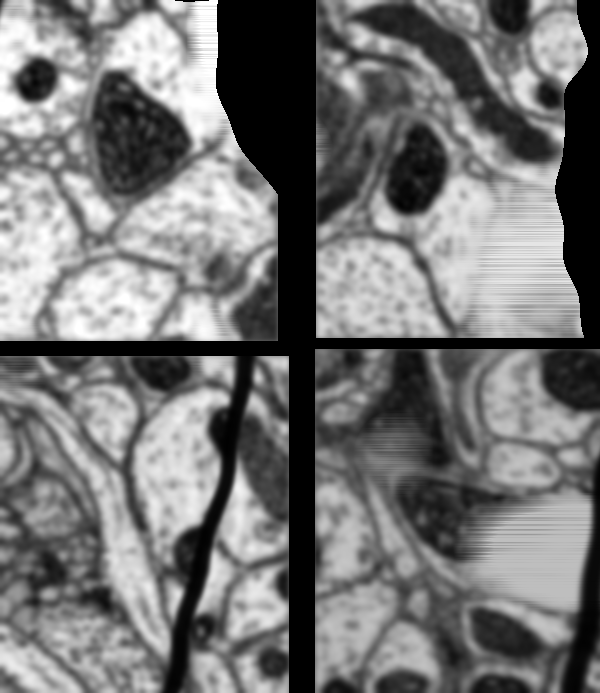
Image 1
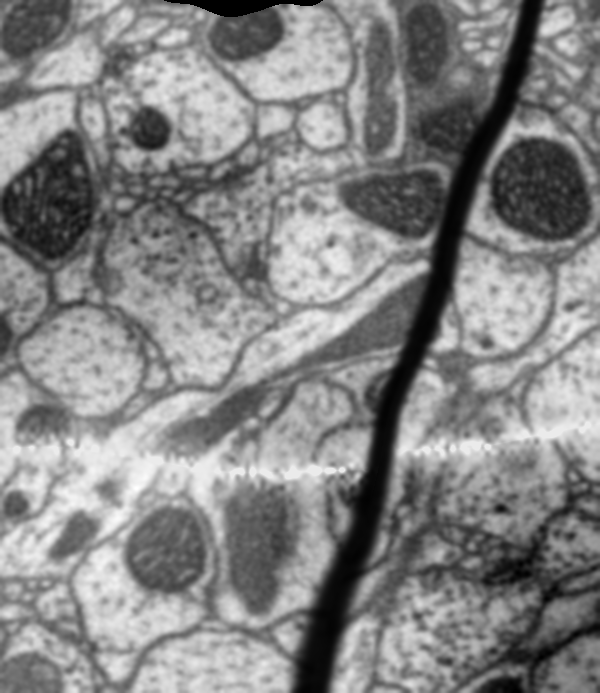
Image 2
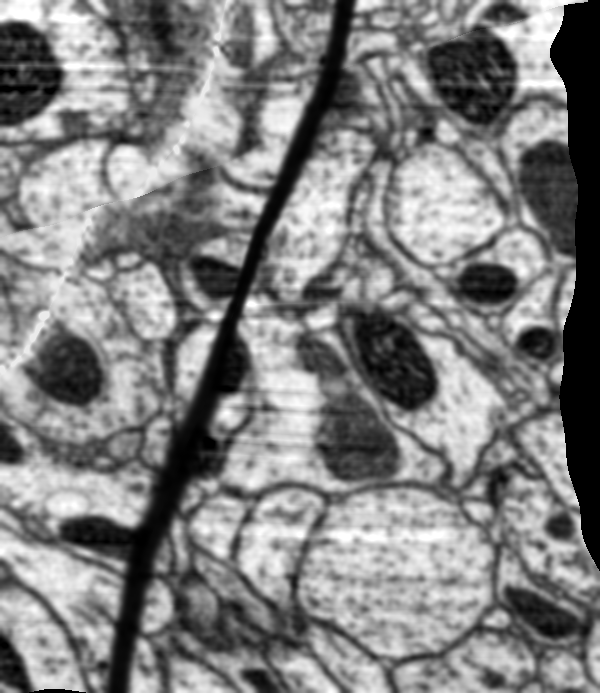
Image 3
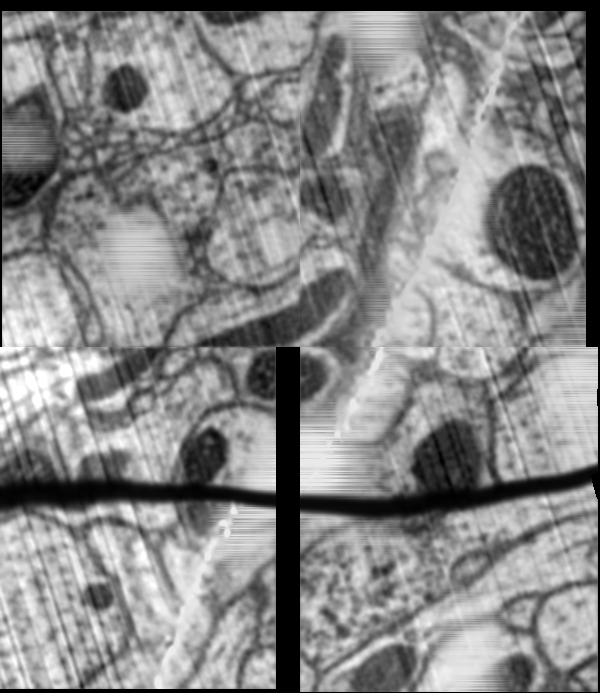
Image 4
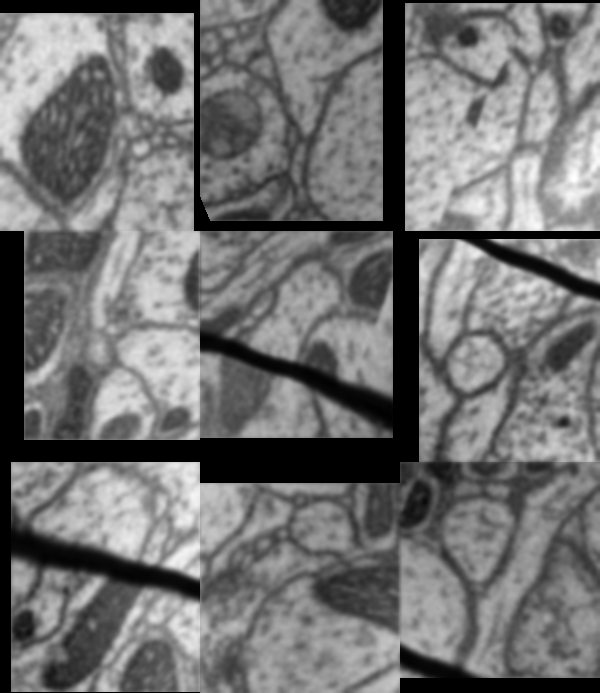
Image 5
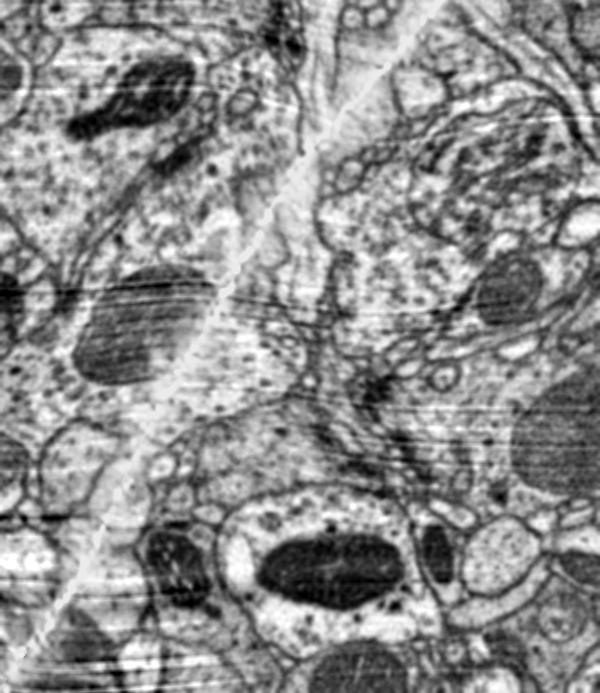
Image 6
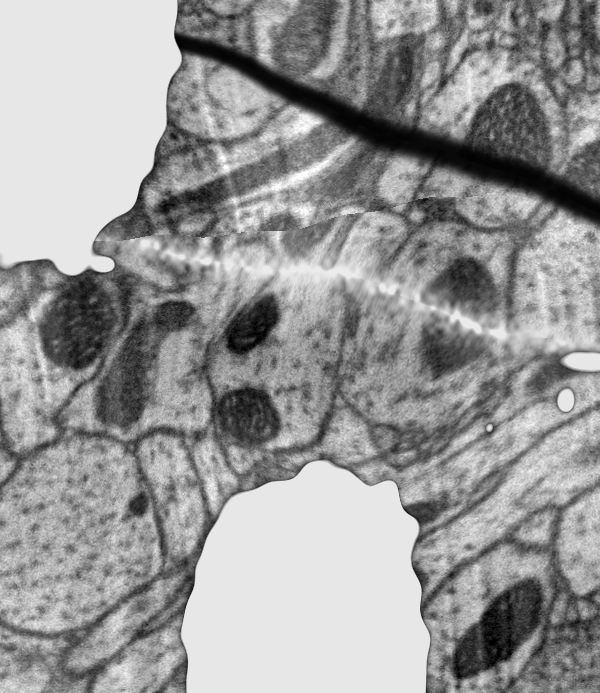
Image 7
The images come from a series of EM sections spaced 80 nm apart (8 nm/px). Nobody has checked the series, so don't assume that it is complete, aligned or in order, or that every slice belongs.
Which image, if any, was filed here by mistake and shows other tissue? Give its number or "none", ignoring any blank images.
6

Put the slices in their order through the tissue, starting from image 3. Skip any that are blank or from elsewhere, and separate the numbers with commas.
3, 7, 4, 2, 5, 1

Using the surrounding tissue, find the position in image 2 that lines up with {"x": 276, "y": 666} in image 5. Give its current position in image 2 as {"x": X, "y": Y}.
{"x": 298, "y": 260}

